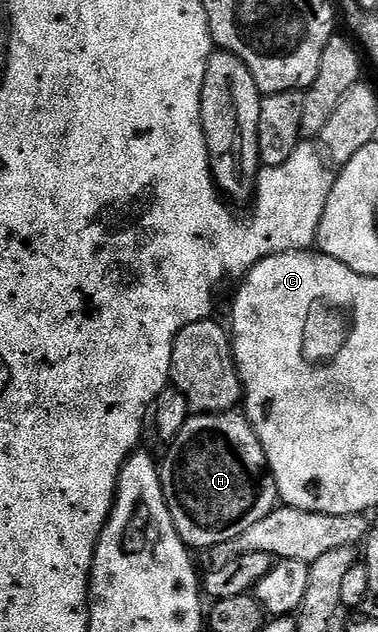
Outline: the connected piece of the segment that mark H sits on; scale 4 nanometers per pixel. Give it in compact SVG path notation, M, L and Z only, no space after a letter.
M241 410L221 411L215 415L191 414L184 429L180 429L175 439L169 440L167 447L170 448L166 456L160 459L162 488L172 521L187 547L221 548L222 544L238 539L244 529L252 529L256 521L264 521L264 517L279 506L276 481L266 465L266 454Z

